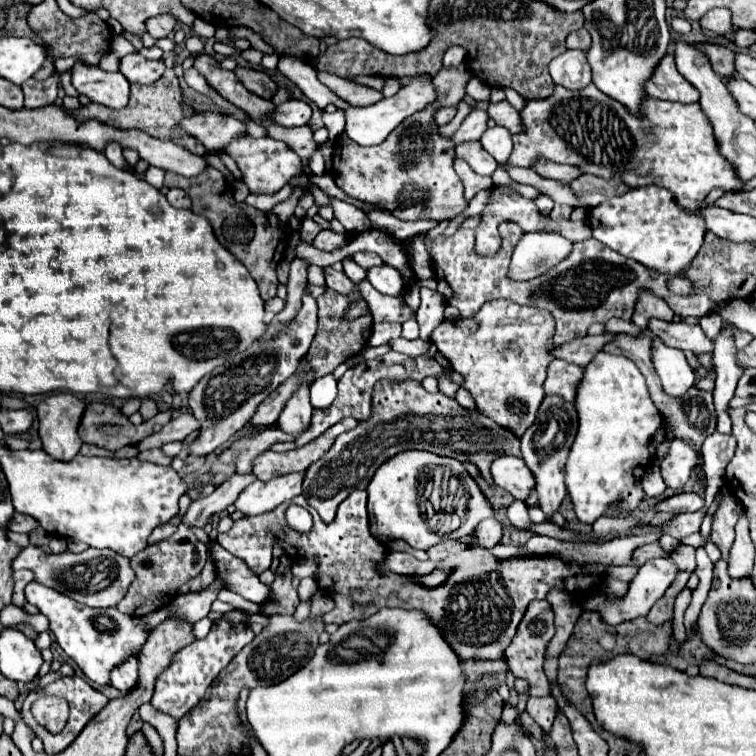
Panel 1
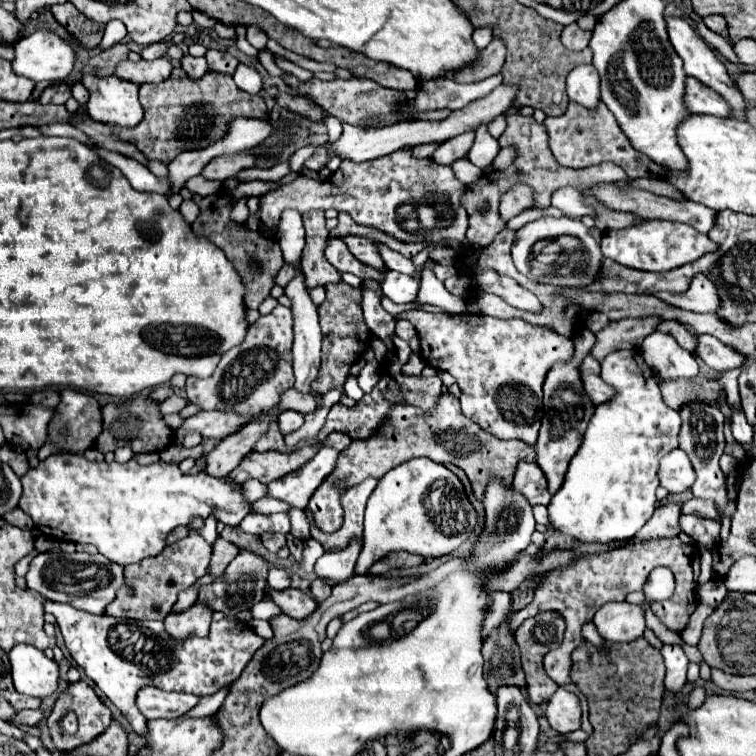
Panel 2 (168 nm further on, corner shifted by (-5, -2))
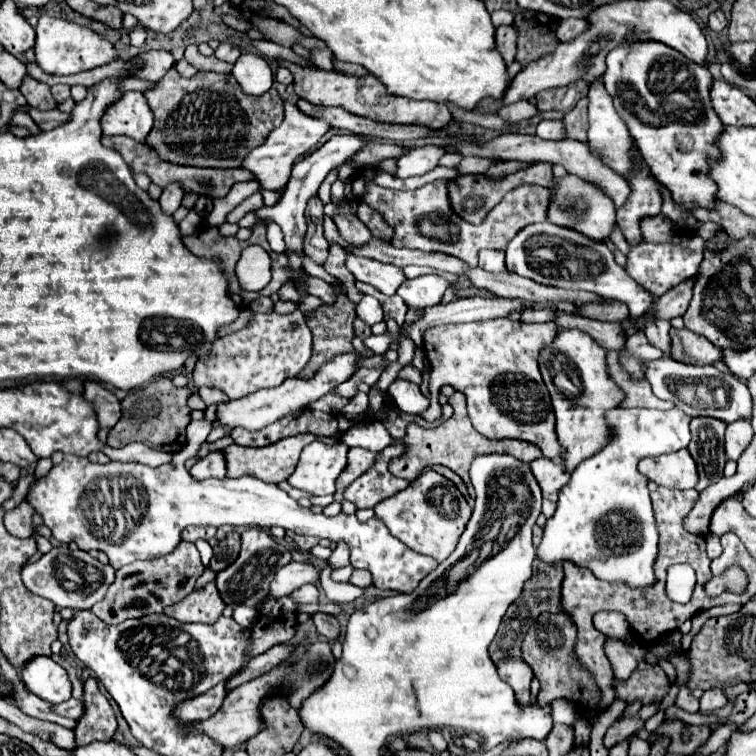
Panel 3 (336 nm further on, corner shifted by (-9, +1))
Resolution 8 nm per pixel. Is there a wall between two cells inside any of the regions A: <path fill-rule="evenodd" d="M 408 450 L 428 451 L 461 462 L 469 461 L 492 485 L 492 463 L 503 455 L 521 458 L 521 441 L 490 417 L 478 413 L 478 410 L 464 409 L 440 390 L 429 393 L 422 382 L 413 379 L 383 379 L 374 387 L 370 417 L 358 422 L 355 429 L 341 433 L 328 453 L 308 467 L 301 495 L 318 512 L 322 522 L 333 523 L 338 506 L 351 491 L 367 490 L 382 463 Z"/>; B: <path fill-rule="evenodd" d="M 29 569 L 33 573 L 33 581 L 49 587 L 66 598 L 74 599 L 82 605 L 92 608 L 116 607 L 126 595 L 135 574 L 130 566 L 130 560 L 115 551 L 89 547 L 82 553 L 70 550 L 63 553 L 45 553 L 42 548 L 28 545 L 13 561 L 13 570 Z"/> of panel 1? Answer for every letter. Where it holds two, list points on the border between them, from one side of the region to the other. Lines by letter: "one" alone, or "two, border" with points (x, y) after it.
A: one
B: one

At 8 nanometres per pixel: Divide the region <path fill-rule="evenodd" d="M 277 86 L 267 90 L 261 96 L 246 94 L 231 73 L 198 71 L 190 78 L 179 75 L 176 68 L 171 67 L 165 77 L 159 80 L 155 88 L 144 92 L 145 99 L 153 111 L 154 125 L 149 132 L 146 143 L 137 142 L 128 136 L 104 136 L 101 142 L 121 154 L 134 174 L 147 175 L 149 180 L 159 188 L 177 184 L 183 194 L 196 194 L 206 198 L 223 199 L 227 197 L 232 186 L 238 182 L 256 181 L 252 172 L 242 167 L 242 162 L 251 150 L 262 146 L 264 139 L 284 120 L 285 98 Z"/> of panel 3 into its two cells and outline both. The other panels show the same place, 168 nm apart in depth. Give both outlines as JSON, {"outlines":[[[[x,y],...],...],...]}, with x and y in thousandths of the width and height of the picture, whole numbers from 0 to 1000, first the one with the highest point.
{"outlines":[[[[226,89],[205,116],[190,122],[204,152],[204,165],[193,190],[216,212],[229,217],[286,224],[319,222],[332,198],[347,193],[354,177],[374,163],[377,130],[372,119],[369,127],[366,118],[369,116],[362,114],[345,127],[332,127],[321,122],[306,97],[262,94],[257,101],[245,103],[237,99],[233,90]]],[[[138,180],[134,188],[139,194],[147,194],[160,204],[163,212],[171,218],[172,225],[177,230],[194,231],[197,238],[210,249],[220,249],[221,245],[234,243],[239,247],[242,257],[259,257],[261,259],[272,259],[272,262],[295,263],[300,261],[307,246],[315,241],[339,239],[337,231],[329,225],[319,222],[310,224],[286,224],[267,222],[229,217],[221,214],[206,204],[205,198],[193,189],[181,188],[169,180]]]]}

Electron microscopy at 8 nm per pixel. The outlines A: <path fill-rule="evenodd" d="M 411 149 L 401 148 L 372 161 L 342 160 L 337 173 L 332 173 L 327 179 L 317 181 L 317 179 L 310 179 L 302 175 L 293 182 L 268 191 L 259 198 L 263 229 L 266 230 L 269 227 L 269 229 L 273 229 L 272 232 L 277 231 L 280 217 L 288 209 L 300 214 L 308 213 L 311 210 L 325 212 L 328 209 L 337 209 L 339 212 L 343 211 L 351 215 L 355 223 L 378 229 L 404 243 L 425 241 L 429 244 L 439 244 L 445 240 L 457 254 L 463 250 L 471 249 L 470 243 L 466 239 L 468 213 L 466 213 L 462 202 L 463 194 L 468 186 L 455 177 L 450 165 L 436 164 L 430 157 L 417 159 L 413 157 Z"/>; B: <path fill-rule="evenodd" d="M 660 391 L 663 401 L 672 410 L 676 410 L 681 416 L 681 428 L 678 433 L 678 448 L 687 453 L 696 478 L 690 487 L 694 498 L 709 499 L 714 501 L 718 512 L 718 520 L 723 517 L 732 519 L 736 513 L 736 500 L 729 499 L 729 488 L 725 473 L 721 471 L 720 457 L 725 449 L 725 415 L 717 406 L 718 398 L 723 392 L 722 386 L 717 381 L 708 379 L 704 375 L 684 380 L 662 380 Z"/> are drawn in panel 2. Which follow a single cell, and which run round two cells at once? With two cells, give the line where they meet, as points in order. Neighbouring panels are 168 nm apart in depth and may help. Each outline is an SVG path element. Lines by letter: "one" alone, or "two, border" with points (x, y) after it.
A: one
B: two, border (716, 404), (692, 400), (676, 410)

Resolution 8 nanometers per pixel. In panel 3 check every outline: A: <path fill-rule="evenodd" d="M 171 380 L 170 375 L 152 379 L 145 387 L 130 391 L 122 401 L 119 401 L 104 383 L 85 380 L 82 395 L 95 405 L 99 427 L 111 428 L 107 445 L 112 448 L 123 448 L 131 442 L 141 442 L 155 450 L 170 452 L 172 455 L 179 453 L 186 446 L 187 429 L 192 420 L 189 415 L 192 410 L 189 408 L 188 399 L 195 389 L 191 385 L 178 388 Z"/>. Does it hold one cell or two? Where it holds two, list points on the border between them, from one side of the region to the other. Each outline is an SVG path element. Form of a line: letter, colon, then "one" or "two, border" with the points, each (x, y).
A: two, border (121, 401), (120, 418), (111, 428)

